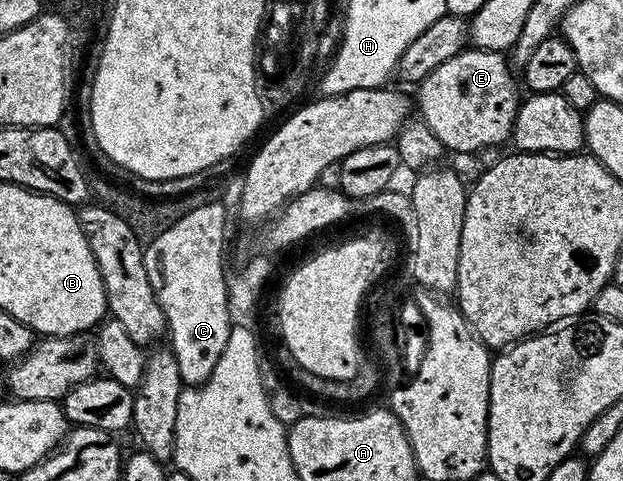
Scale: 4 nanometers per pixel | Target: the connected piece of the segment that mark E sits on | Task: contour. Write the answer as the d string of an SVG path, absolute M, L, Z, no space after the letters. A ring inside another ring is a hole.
M471 46L465 47L464 51L460 52L454 58L450 58L450 62L442 62L442 66L438 66L438 70L434 70L434 74L430 74L425 80L418 86L418 92L420 92L420 112L422 115L423 124L428 127L432 133L434 133L438 142L444 150L449 153L452 152L480 152L483 148L492 148L495 144L508 144L511 134L512 127L516 121L516 110L518 107L518 99L516 100L516 84L518 88L518 80L512 77L512 72L508 69L509 61L506 59L505 53L503 52L487 52L481 48L474 48Z

